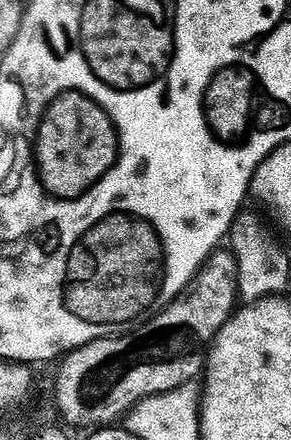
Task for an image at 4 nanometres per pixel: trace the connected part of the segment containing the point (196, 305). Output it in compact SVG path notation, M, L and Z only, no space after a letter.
M216 250L200 273L197 274L195 282L190 291L175 302L170 302L161 313L157 314L149 323L145 325L146 332L154 334L159 329L173 327L173 325L189 325L201 333L203 339L211 342L217 338L213 331L222 329L230 320L238 308L237 301L240 300L240 281L238 279L237 257L232 250Z

